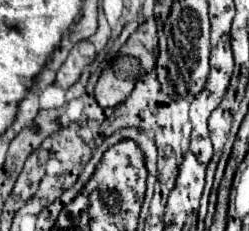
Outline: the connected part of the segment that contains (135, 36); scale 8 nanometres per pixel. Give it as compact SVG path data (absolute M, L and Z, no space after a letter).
M147 20L139 24L139 28L129 36L129 40L121 46L119 54L135 56L141 62L141 70L149 72L155 68L157 62L157 32L147 32Z

